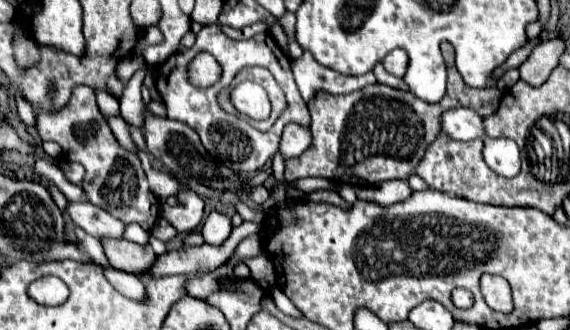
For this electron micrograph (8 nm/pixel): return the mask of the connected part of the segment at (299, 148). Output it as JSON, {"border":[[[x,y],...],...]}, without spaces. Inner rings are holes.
{"border":[[[287,124],[283,130],[283,140],[279,150],[283,152],[285,158],[293,158],[303,154],[311,146],[311,130],[309,126],[299,126],[299,124]]]}

